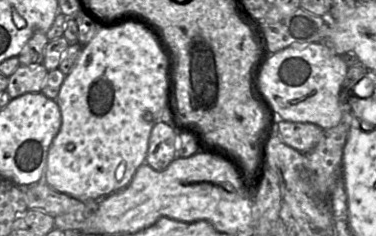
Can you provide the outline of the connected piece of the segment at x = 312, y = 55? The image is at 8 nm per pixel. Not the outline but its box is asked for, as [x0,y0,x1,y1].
[260,42,347,130]

